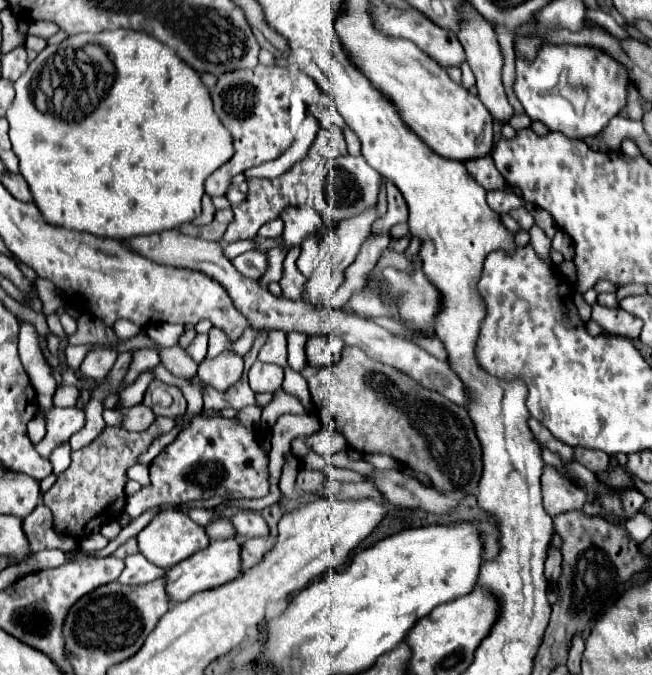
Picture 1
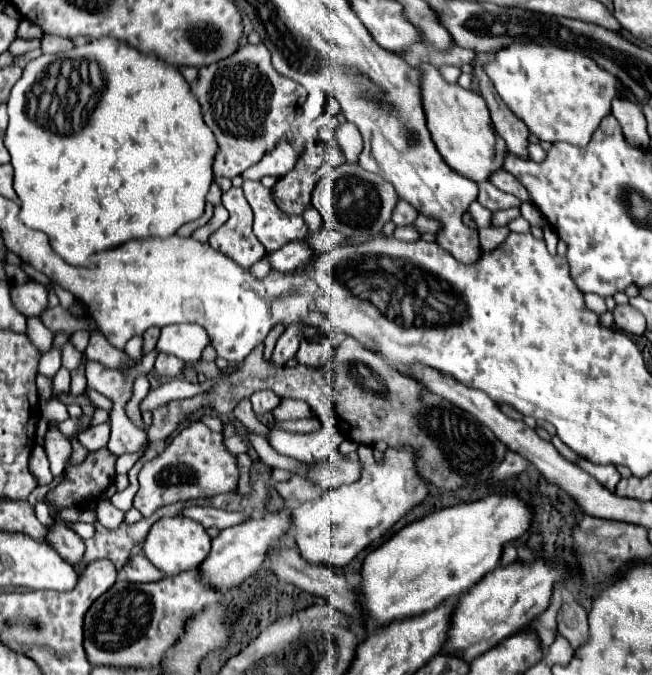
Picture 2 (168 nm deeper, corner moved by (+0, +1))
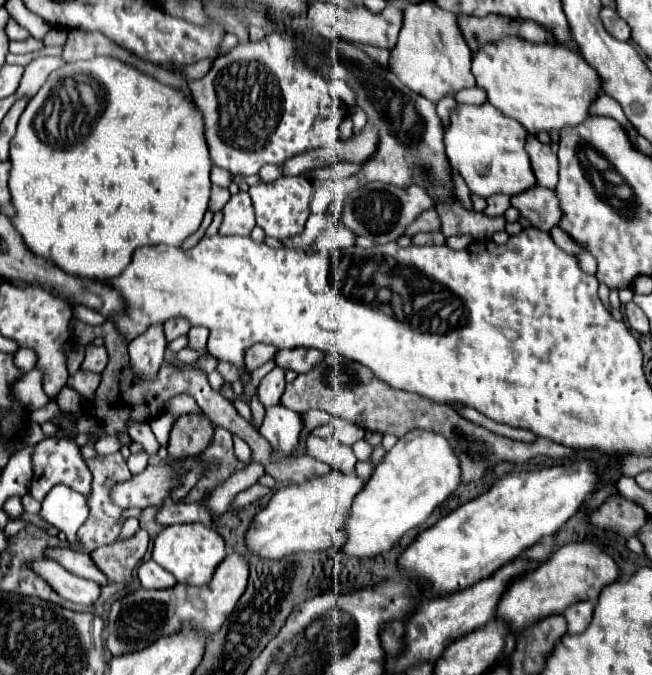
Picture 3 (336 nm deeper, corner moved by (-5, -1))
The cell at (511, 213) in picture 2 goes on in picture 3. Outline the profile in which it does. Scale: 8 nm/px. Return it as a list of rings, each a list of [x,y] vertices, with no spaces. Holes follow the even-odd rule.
[[[460,203],[436,205],[440,217],[440,231],[444,237],[472,235],[476,239],[492,237],[494,231],[502,231],[506,225],[504,217],[486,217],[486,213],[466,211]]]

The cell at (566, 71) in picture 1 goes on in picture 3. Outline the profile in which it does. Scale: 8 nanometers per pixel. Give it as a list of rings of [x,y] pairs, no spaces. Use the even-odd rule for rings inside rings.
[[[518,37],[484,45],[472,57],[472,73],[476,83],[486,89],[488,103],[522,123],[532,135],[538,131],[560,133],[566,127],[580,125],[590,117],[590,107],[602,91],[602,79],[580,53],[570,53],[562,45],[530,43]]]

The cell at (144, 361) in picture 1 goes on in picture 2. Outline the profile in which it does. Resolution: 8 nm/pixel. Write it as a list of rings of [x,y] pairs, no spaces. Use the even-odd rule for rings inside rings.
[[[159,353],[157,355],[157,361],[155,361],[155,371],[161,375],[161,377],[179,377],[181,371],[183,371],[185,363],[173,355],[167,355],[167,353]]]

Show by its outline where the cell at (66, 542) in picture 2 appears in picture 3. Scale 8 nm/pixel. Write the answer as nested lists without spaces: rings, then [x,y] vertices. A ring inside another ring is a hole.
[[[138,529],[130,539],[118,539],[110,545],[98,547],[90,553],[94,565],[110,579],[110,581],[126,581],[130,583],[132,569],[142,561],[148,549],[148,533]]]

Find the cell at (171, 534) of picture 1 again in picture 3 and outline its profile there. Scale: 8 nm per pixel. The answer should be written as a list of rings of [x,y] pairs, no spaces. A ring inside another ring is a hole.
[[[188,523],[188,525],[172,525],[164,527],[156,539],[152,549],[152,559],[170,571],[178,583],[186,585],[206,585],[214,573],[214,567],[226,557],[224,539],[212,529],[202,523]]]

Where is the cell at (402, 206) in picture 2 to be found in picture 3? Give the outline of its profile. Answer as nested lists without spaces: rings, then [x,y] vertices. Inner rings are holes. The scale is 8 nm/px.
[[[426,209],[426,213],[418,215],[416,221],[412,221],[412,225],[406,227],[406,235],[414,235],[420,231],[438,231],[440,227],[440,219],[436,209]]]

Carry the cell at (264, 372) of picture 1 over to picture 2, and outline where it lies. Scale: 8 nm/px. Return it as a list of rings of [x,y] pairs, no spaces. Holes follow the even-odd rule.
[[[257,391],[251,395],[251,403],[257,415],[265,415],[265,413],[273,413],[273,409],[281,403],[281,399],[277,399],[273,391]]]

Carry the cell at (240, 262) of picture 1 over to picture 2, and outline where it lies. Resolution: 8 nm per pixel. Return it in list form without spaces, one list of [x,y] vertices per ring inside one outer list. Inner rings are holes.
[[[289,241],[285,247],[267,255],[271,261],[271,269],[291,271],[299,265],[305,265],[313,257],[313,249],[305,241]]]

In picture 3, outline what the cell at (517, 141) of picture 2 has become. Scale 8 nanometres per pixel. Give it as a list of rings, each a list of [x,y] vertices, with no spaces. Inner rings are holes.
[[[526,135],[526,153],[530,157],[538,185],[554,189],[558,183],[558,159],[548,145],[542,145],[534,135]]]

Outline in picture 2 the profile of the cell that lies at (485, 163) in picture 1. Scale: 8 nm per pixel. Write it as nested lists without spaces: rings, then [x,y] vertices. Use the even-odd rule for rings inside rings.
[[[505,169],[503,171],[497,171],[497,175],[493,175],[493,179],[489,179],[497,189],[501,189],[503,193],[511,193],[515,195],[517,199],[521,199],[521,203],[531,203],[531,197],[529,193],[525,191],[525,187],[511,175],[507,173]]]

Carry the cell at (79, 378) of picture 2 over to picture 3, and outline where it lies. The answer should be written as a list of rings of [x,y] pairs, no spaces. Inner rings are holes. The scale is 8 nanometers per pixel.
[[[86,345],[86,357],[82,363],[82,371],[92,371],[92,373],[102,373],[108,363],[108,355],[104,347],[94,347]]]

